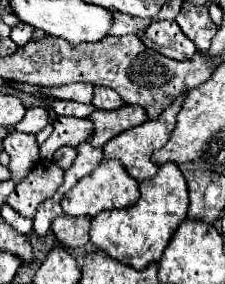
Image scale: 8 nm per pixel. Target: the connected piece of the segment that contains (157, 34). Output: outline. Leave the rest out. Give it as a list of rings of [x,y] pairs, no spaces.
[[[152,21],[150,27],[146,29],[144,37],[142,37],[144,45],[150,49],[156,49],[158,53],[170,57],[170,59],[178,59],[178,61],[188,61],[196,55],[196,45],[194,41],[190,41],[180,25],[176,21]]]

